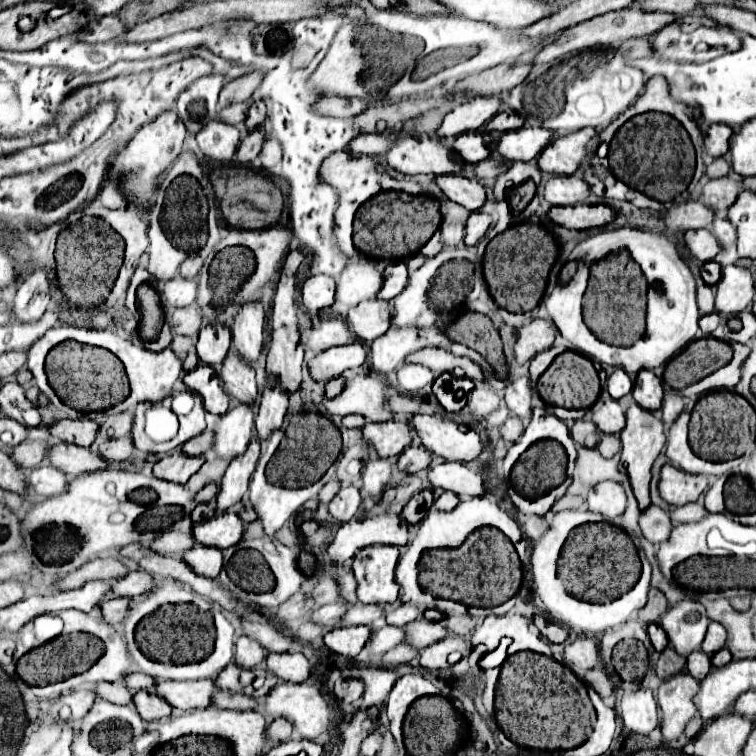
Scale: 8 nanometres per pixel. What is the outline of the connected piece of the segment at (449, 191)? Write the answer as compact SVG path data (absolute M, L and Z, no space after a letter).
M442 174L442 176L436 176L434 182L444 192L446 198L466 206L468 210L476 210L484 204L486 190L474 178L464 178L458 174Z

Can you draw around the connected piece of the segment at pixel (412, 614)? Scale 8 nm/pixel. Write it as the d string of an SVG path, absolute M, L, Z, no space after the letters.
M400 604L396 608L390 608L390 612L386 614L386 622L392 624L392 626L406 626L408 622L412 622L420 616L422 616L422 610L418 610L416 606Z

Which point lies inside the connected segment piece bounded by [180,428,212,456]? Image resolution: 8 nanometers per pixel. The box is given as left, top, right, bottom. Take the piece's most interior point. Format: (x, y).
(199, 445)

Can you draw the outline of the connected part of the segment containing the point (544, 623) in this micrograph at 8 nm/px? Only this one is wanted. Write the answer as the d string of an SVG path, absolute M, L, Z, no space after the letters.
M532 616L532 622L534 622L534 626L540 630L540 634L544 636L544 638L548 638L550 642L564 642L566 638L568 638L568 632L564 630L564 628L560 628L558 624L554 624L554 622L550 622L550 620L546 620L544 616Z

